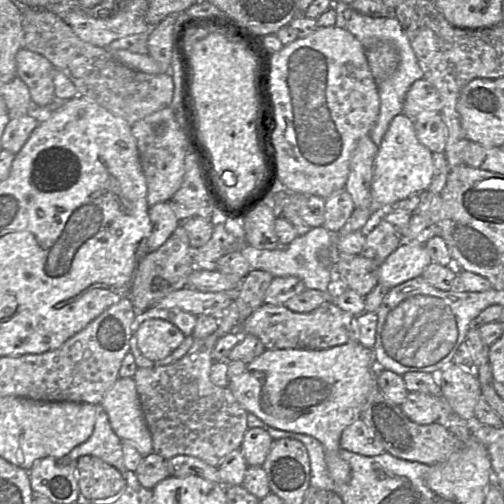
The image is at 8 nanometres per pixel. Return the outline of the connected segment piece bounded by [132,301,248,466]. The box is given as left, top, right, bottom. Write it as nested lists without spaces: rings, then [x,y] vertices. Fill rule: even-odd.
[[[232,301],[216,318],[217,329],[204,338],[195,338],[182,358],[165,366],[138,367],[132,377],[136,384],[144,419],[151,434],[152,452],[166,460],[177,455],[188,455],[199,458],[211,466],[218,466],[227,454],[240,448],[243,436],[248,429],[248,412],[234,399],[227,387],[216,386],[210,381],[210,368],[214,362],[211,354],[216,341],[240,326],[236,303]]]

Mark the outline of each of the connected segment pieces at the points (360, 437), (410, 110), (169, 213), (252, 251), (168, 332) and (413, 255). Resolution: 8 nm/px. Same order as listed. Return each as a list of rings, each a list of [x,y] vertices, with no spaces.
[[[360,418],[343,429],[340,447],[364,456],[377,456],[385,452],[373,430]]]
[[[424,78],[415,81],[409,88],[403,105],[403,114],[411,118],[425,111],[441,111],[441,98],[437,89]]]
[[[169,201],[156,203],[149,207],[151,234],[148,239],[148,253],[155,251],[171,236],[180,221],[172,210]]]
[[[323,226],[313,227],[306,234],[297,236],[285,250],[258,249],[244,245],[241,254],[247,260],[251,270],[263,270],[273,277],[295,276],[307,289],[326,292],[330,280],[334,277],[333,268],[323,266],[317,258],[318,251],[335,241],[335,233],[329,232]]]
[[[152,318],[143,321],[137,327],[131,324],[132,336],[130,339],[129,352],[131,352],[132,338],[135,338],[139,354],[151,360],[162,360],[171,354],[184,340],[185,335],[173,323],[164,319]]]
[[[409,241],[402,243],[378,268],[378,284],[389,289],[421,276],[431,263],[424,243]]]

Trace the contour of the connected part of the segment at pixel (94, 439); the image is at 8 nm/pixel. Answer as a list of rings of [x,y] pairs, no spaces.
[[[98,408],[92,434],[86,441],[74,447],[67,457],[73,461],[84,455],[98,457],[117,468],[128,484],[135,477],[134,472],[124,466],[121,446],[122,441],[112,430],[106,412]]]

